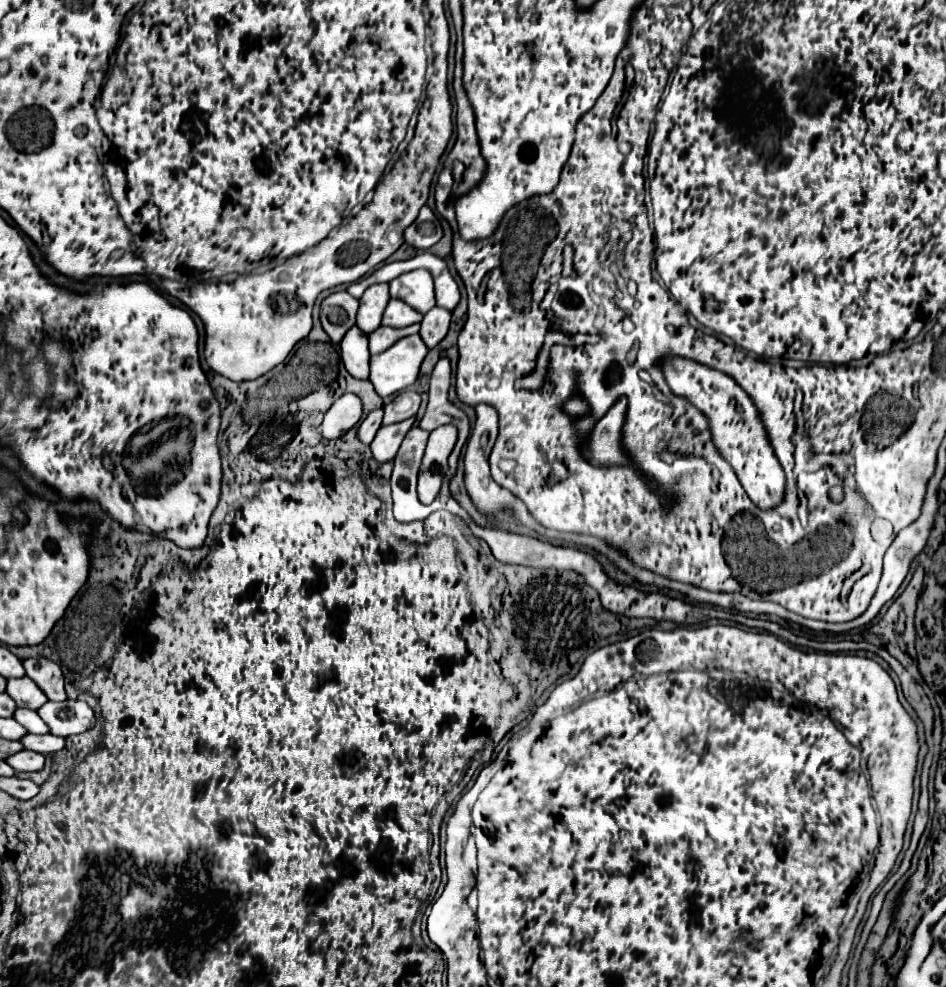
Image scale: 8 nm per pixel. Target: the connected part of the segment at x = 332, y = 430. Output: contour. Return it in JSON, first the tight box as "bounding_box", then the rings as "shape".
{"bounding_box":[321,394,363,440],"shape":[[[343,394],[325,414],[321,424],[323,438],[335,440],[341,438],[347,430],[355,428],[361,422],[363,404],[355,394]]]}

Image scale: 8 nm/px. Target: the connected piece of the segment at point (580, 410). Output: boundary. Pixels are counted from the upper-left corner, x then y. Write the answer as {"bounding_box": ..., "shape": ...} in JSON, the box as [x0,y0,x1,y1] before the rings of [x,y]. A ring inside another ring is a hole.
{"bounding_box":[565,396,587,416],"shape":[[[573,396],[571,400],[567,400],[565,410],[567,410],[571,416],[583,416],[583,414],[587,412],[587,404],[585,404],[579,396]]]}

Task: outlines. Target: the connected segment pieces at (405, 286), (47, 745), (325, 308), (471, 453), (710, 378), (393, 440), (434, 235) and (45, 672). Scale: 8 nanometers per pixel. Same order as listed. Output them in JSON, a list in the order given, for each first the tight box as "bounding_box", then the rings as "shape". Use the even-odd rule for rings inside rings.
[{"bounding_box":[391,270,435,312],"shape":[[[413,270],[407,272],[393,282],[391,286],[391,296],[399,298],[407,304],[411,304],[419,312],[429,312],[435,306],[435,286],[433,286],[433,276],[427,270]]]},{"bounding_box":[21,734,65,754],"shape":[[[27,734],[27,736],[23,736],[23,742],[21,744],[27,750],[39,752],[39,754],[55,754],[55,752],[59,752],[59,750],[65,748],[65,738],[53,736],[53,734],[45,734],[45,736]]]},{"bounding_box":[321,292,359,344],"shape":[[[335,292],[321,304],[321,324],[333,344],[339,344],[349,328],[355,326],[359,300],[349,292]]]},{"bounding_box":[465,404,607,548],"shape":[[[477,404],[475,406],[475,412],[477,412],[477,420],[471,428],[471,436],[469,436],[469,442],[467,442],[467,452],[465,452],[465,486],[467,486],[467,492],[469,496],[473,498],[473,502],[477,504],[477,508],[483,512],[483,514],[493,514],[497,512],[497,508],[503,508],[503,506],[511,506],[515,508],[519,520],[529,526],[529,528],[535,528],[541,536],[545,538],[559,538],[559,540],[567,540],[567,542],[575,542],[575,544],[587,544],[587,546],[593,546],[597,548],[597,544],[607,544],[607,542],[601,542],[603,538],[597,538],[597,536],[589,536],[589,534],[577,534],[577,532],[557,532],[557,530],[549,530],[545,526],[541,526],[533,516],[531,512],[527,510],[525,502],[521,502],[519,498],[515,498],[515,494],[511,496],[509,490],[501,488],[493,478],[491,478],[491,472],[489,472],[489,454],[493,450],[493,444],[499,436],[499,414],[493,406],[489,404]]]},{"bounding_box":[663,358,785,504],"shape":[[[685,358],[667,360],[663,364],[663,374],[677,396],[689,400],[697,410],[705,414],[717,452],[735,470],[747,496],[755,504],[777,504],[783,498],[785,472],[779,468],[779,460],[775,460],[771,452],[767,432],[763,432],[763,424],[759,424],[755,406],[751,404],[749,396],[735,384],[735,380],[729,380],[729,376],[723,372],[709,368],[705,370],[703,364]]]},{"bounding_box":[371,418,417,462],"shape":[[[409,418],[409,420],[403,420],[399,424],[391,424],[391,426],[383,426],[375,440],[371,442],[371,452],[375,456],[377,462],[389,462],[395,458],[405,434],[411,430],[411,426],[415,424],[417,418]]]},{"bounding_box":[405,208,443,250],"shape":[[[423,208],[419,218],[417,218],[417,224],[411,224],[405,232],[405,242],[415,246],[415,248],[421,248],[421,250],[427,250],[431,248],[433,244],[437,244],[443,236],[443,228],[441,228],[441,222],[439,218],[433,214],[431,208]]]},{"bounding_box":[23,658,67,700],"shape":[[[27,658],[23,660],[27,676],[45,692],[49,700],[67,700],[65,694],[65,678],[61,666],[51,662],[49,658]]]}]

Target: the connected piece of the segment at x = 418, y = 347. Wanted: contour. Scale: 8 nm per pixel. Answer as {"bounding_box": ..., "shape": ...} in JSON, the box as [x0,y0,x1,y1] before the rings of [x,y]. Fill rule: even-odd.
{"bounding_box":[371,334,429,398],"shape":[[[419,334],[399,340],[383,354],[371,356],[371,376],[377,394],[389,398],[419,378],[419,368],[429,348]]]}

